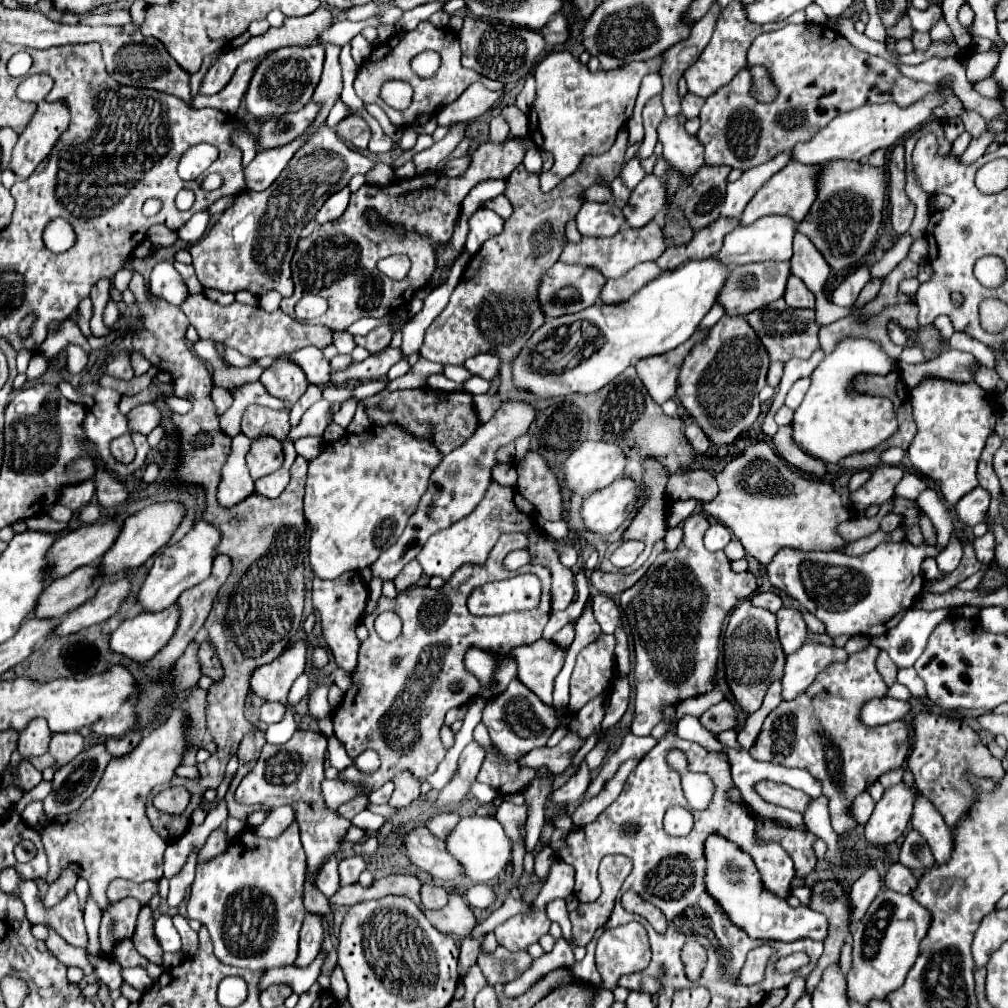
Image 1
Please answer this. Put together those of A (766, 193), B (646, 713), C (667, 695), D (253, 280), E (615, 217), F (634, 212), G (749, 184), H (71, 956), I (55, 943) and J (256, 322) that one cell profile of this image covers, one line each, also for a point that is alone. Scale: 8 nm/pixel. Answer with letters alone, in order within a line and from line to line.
A
B C
D
E
F
G
H I
J

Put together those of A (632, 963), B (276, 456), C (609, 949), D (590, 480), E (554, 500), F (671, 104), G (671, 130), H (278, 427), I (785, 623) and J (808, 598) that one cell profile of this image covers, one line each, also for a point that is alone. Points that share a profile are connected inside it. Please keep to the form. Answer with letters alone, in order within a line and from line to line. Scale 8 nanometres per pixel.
A C
B
D
E
F
G
H
I
J

